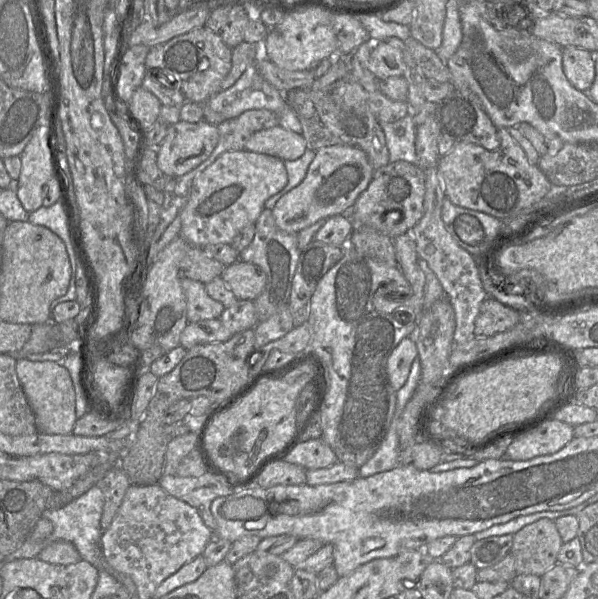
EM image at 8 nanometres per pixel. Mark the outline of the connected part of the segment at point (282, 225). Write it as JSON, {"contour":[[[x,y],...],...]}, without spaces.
{"contour":[[[335,145],[317,150],[304,180],[271,209],[276,225],[285,232],[297,234],[321,219],[347,213],[368,187],[374,173],[366,153],[360,148]]]}

